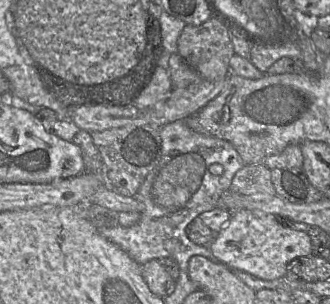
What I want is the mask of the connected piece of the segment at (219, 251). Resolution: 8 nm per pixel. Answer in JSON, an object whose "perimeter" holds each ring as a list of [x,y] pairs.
{"perimeter":[[[258,210],[233,211],[209,249],[216,261],[231,270],[244,271],[268,281],[282,278],[286,276],[287,266],[293,259],[313,254],[313,246],[308,232],[283,226],[279,220],[278,216]]]}

